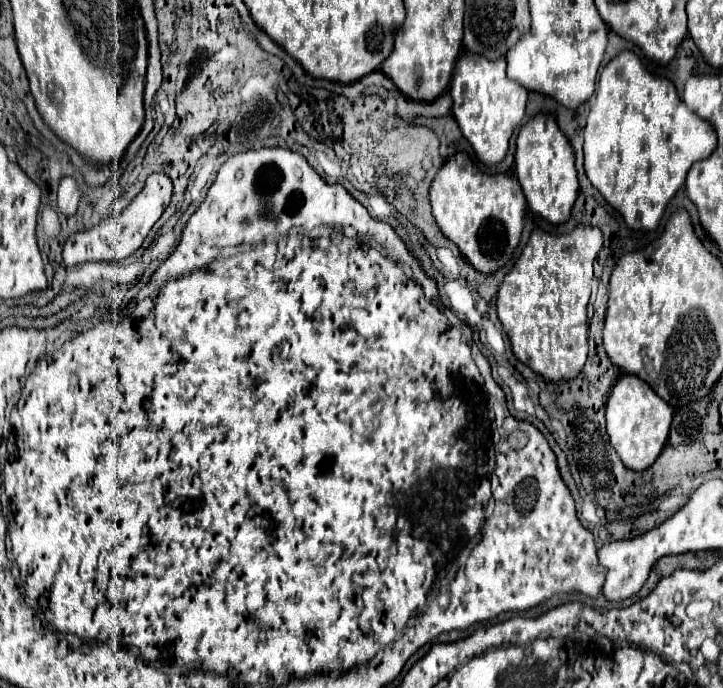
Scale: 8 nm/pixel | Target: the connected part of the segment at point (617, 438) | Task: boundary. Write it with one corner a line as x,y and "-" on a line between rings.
632,374
620,376
606,402
606,430
610,444
630,470
646,470
668,444
668,430
674,410
668,402
660,400
644,380

